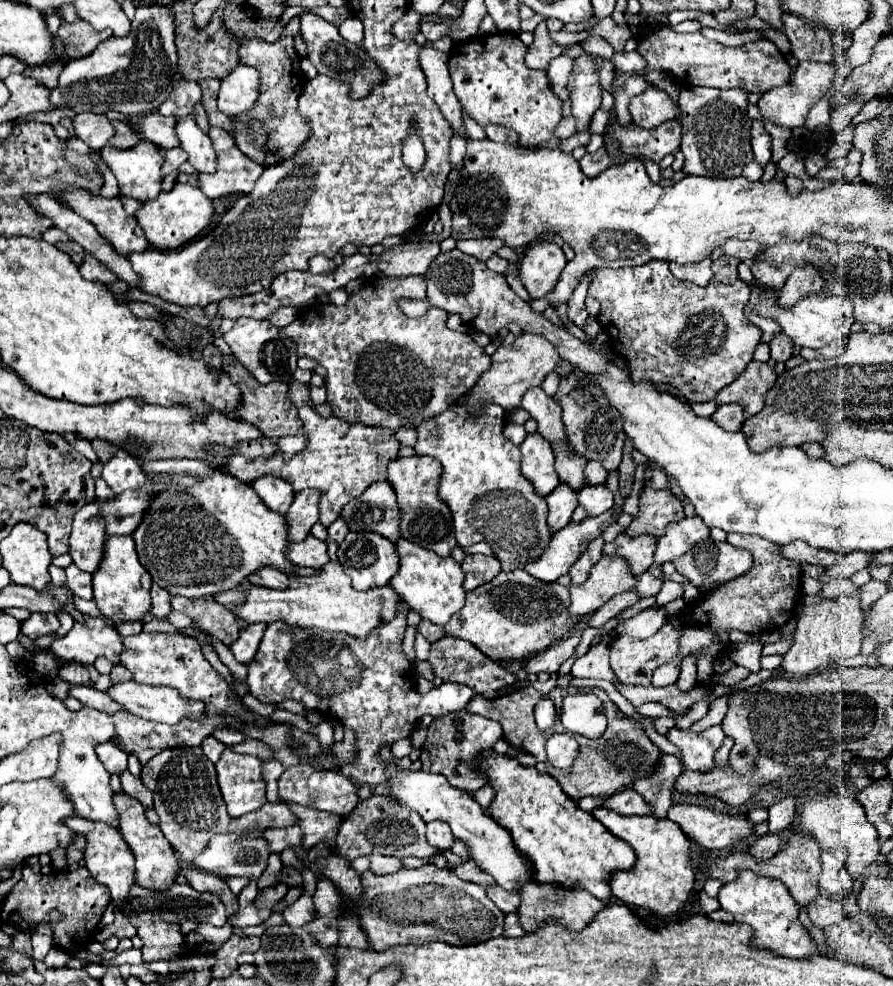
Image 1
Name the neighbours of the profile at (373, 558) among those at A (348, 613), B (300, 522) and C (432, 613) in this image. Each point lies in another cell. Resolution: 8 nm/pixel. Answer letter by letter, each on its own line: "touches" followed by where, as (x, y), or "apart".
A: touches (354, 587)
B: apart
C: touches (398, 562)

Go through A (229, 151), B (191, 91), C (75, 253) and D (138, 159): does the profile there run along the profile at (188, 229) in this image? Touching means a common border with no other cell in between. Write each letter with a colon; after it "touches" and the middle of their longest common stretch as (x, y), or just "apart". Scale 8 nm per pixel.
A: touches (204, 193)
B: apart
C: apart
D: touches (152, 199)

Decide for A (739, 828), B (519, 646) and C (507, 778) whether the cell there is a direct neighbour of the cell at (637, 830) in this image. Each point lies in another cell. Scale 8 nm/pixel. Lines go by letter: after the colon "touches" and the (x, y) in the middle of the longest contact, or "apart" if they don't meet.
A: touches (680, 828)
B: apart
C: touches (623, 841)

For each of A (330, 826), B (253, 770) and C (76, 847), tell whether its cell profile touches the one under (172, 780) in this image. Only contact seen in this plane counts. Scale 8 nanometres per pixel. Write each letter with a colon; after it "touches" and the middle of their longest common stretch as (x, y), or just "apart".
A: touches (293, 812)
B: touches (224, 801)
C: apart

